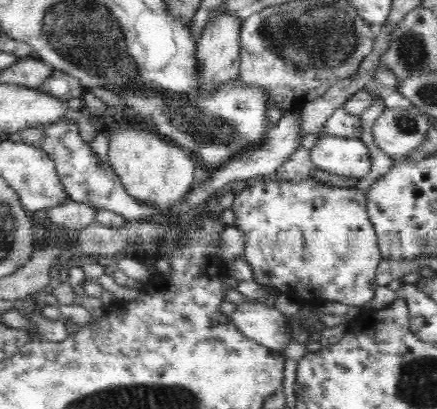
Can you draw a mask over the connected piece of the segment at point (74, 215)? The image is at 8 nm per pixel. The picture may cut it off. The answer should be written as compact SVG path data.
M68 199L62 204L52 206L46 212L50 223L67 229L81 229L96 221L96 207Z

